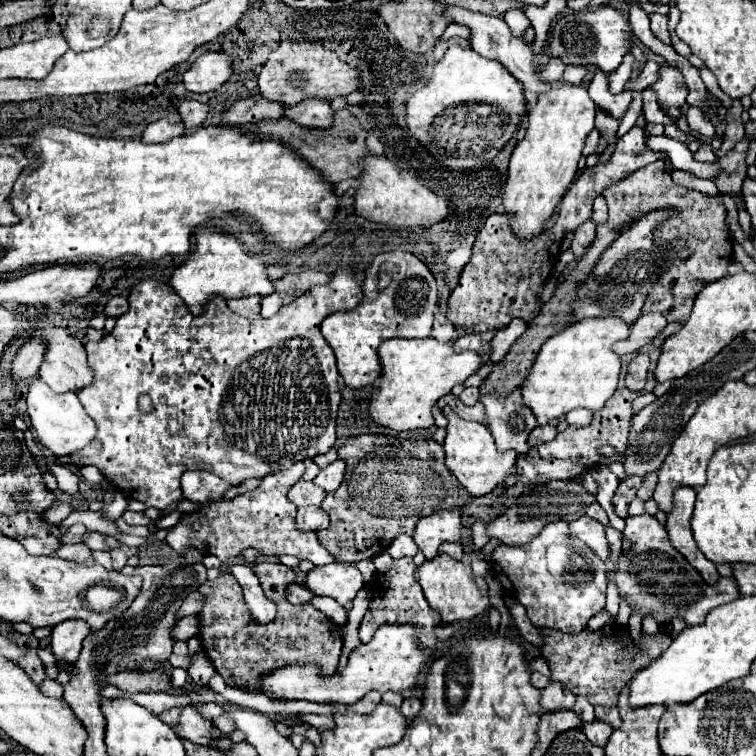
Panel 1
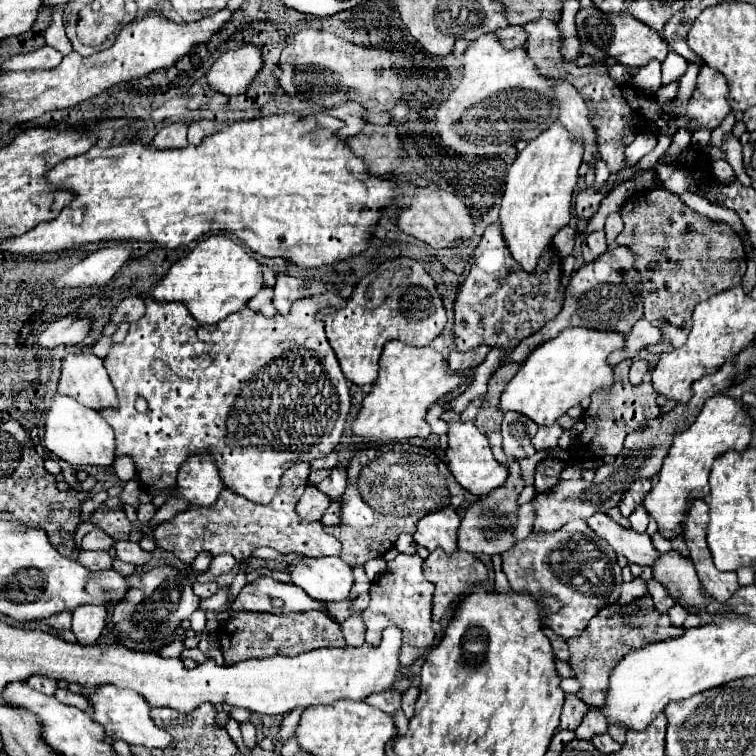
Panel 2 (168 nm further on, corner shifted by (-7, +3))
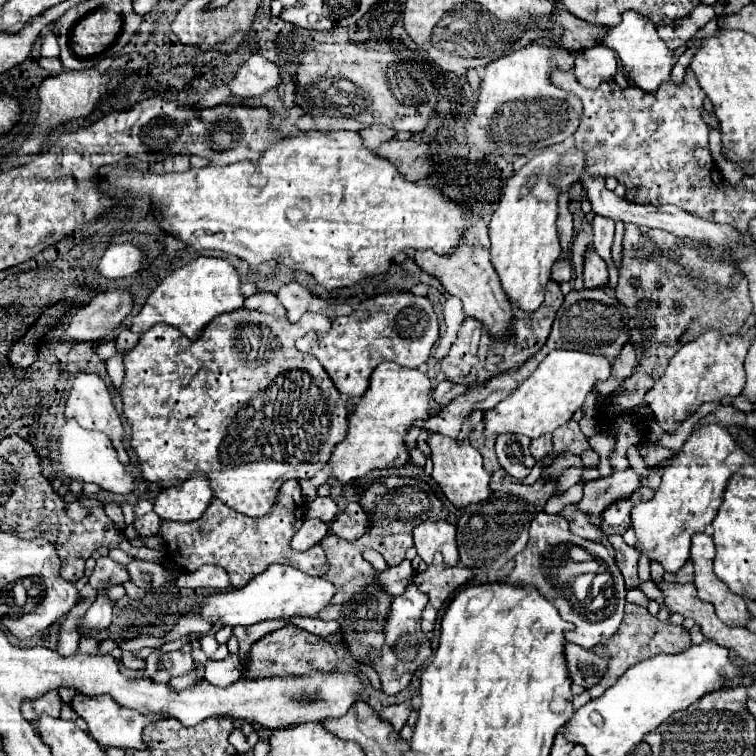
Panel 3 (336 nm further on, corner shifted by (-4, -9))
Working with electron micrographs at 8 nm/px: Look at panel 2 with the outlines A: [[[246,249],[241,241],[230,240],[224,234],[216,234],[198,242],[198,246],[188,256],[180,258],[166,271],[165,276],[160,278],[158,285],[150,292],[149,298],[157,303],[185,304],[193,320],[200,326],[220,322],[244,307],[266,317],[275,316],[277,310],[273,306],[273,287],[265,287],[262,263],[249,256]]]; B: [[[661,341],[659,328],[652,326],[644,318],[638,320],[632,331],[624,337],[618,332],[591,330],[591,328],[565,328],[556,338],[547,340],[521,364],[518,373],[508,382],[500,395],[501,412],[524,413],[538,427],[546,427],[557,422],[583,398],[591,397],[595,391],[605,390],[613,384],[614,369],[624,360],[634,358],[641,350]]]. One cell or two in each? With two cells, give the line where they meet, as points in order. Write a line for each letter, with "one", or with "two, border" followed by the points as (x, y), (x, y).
A: two, border (265, 287), (262, 287), (245, 304), (246, 306)
B: two, border (625, 337), (623, 346), (614, 350), (606, 358), (606, 361), (613, 366)

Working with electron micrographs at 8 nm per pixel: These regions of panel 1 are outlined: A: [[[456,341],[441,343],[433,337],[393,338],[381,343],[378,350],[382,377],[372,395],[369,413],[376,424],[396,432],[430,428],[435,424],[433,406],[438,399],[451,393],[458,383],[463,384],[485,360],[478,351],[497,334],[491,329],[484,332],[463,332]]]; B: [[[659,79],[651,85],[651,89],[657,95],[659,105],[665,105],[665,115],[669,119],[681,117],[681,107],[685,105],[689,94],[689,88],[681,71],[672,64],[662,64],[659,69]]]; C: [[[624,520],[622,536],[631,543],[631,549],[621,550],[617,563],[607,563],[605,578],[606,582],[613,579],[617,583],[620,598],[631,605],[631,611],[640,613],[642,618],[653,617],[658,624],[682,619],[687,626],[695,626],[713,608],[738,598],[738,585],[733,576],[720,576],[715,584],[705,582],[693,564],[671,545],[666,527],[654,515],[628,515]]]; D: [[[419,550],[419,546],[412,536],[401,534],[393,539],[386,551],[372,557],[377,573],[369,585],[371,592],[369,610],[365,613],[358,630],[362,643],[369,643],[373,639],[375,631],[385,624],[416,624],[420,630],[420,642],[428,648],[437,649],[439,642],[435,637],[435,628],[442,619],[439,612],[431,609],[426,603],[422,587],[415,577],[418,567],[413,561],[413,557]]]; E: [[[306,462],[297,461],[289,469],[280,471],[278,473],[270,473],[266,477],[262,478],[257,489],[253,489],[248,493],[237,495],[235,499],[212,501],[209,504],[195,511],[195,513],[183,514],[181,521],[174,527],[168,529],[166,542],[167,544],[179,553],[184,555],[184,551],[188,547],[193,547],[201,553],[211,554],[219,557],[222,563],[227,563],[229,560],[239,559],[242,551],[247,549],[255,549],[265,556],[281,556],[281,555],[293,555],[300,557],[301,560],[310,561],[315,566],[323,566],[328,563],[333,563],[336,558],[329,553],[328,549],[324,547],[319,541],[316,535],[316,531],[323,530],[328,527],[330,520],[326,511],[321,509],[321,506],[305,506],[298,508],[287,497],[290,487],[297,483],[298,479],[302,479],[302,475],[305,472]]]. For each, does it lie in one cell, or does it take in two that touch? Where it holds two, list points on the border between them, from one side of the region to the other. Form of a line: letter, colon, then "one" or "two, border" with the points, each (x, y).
A: two, border (455, 341), (454, 346), (457, 350), (469, 349), (477, 352)
B: one
C: one
D: two, border (386, 552), (394, 557), (407, 555), (412, 557)
E: two, border (298, 508), (294, 516), (294, 525), (301, 530), (315, 532)

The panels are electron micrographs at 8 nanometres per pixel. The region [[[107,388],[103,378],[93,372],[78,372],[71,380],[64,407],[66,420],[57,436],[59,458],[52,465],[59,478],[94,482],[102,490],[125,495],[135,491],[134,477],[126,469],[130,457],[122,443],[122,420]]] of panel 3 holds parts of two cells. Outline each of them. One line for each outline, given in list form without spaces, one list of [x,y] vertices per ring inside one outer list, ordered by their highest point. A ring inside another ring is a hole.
[[[81,371],[77,373],[77,376],[71,380],[70,389],[68,390],[68,398],[64,407],[64,415],[66,419],[74,419],[78,422],[79,426],[86,428],[87,430],[94,430],[104,433],[114,446],[116,452],[118,452],[118,459],[121,461],[121,465],[129,466],[130,457],[122,438],[124,430],[122,427],[122,420],[120,414],[118,414],[116,407],[112,402],[112,398],[108,392],[108,387],[105,386],[103,378],[99,374],[93,374],[93,372]]]
[[[66,419],[57,436],[59,458],[53,460],[55,476],[63,479],[79,480],[81,482],[94,482],[102,490],[117,494],[128,494],[135,491],[134,477],[126,466],[121,465],[118,452],[112,446],[111,440],[99,431],[87,430],[79,426],[74,419]]]

